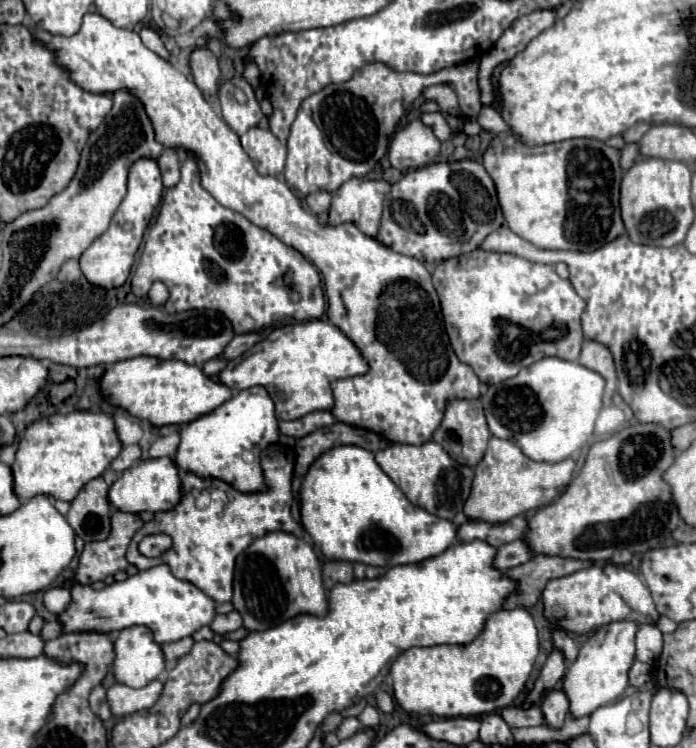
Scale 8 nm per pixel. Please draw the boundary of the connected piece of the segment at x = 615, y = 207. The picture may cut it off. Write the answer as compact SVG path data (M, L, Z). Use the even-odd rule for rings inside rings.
M495 136L483 152L483 166L495 182L497 198L509 228L543 250L577 250L593 252L617 236L625 234L619 214L619 184L621 184L621 152L593 138L573 138L547 146L529 148L517 136Z

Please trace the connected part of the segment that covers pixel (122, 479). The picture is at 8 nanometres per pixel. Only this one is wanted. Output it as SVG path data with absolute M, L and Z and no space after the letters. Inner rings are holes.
M169 456L149 458L139 462L137 466L125 470L109 490L109 502L115 508L123 512L133 512L133 514L139 514L143 510L163 512L163 510L175 508L177 500L181 500L181 478L179 478L179 468L175 460Z

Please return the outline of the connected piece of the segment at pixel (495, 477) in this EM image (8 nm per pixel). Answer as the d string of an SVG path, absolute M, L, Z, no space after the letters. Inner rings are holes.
M491 436L483 460L475 466L473 488L463 510L467 518L473 520L483 520L483 522L511 520L513 516L551 504L553 498L557 498L569 484L573 470L575 470L575 460L571 458L557 464L533 462L513 442Z

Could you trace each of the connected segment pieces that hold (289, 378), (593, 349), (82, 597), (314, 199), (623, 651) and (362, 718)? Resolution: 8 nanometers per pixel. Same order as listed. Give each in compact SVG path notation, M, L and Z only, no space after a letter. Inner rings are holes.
M309 320L275 328L263 342L259 342L235 366L227 366L219 380L233 390L245 390L255 384L265 386L275 402L279 420L297 420L309 412L331 410L333 392L331 382L337 378L351 378L369 370L367 360L359 348L329 320Z
M587 340L583 344L579 362L595 372L599 372L605 378L605 398L603 404L609 406L611 404L611 396L617 390L617 374L615 374L615 364L613 364L613 354L609 352L609 348L605 348L605 344L597 344L595 340Z
M167 564L137 572L135 576L129 576L123 582L113 582L103 590L75 584L71 594L73 600L69 608L59 614L63 632L119 632L129 626L147 626L153 630L153 638L159 644L165 644L191 636L199 628L209 626L215 618L213 598L209 598L191 582L175 578Z
M313 192L307 196L307 206L313 214L321 214L327 212L331 204L331 194L329 192Z
M619 620L601 626L595 630L589 640L581 646L577 660L571 664L571 668L565 674L563 690L569 696L571 708L569 712L575 718L587 716L599 706L605 706L609 702L615 702L617 696L623 696L623 692L629 686L629 668L635 662L635 634L639 626L629 620Z
M367 704L365 710L359 714L359 722L361 722L361 726L377 726L379 724L379 712L377 712L377 708Z

